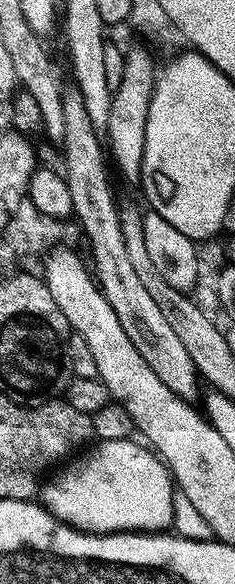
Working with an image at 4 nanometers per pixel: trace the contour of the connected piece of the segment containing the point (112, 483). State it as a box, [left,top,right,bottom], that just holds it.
[43,441,177,534]

